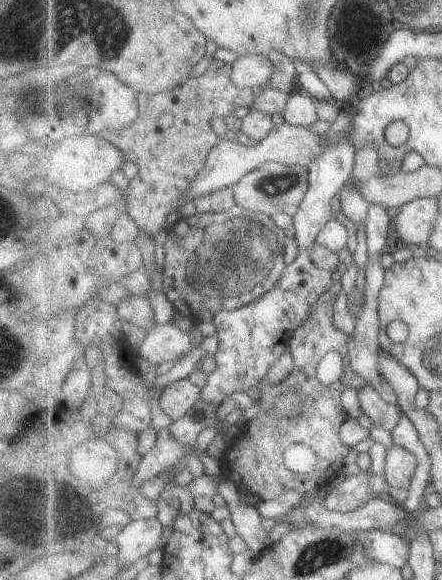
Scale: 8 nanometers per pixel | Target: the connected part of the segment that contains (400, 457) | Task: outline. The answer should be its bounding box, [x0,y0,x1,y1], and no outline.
[385,444,419,489]

